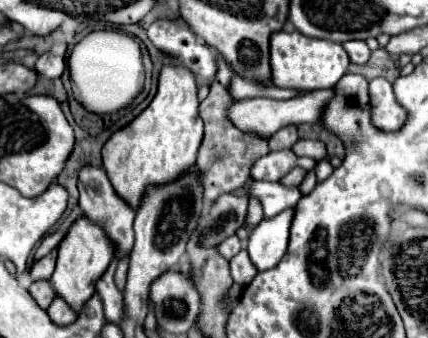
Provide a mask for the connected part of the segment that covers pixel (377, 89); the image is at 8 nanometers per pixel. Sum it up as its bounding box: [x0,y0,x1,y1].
[369,78,407,130]

